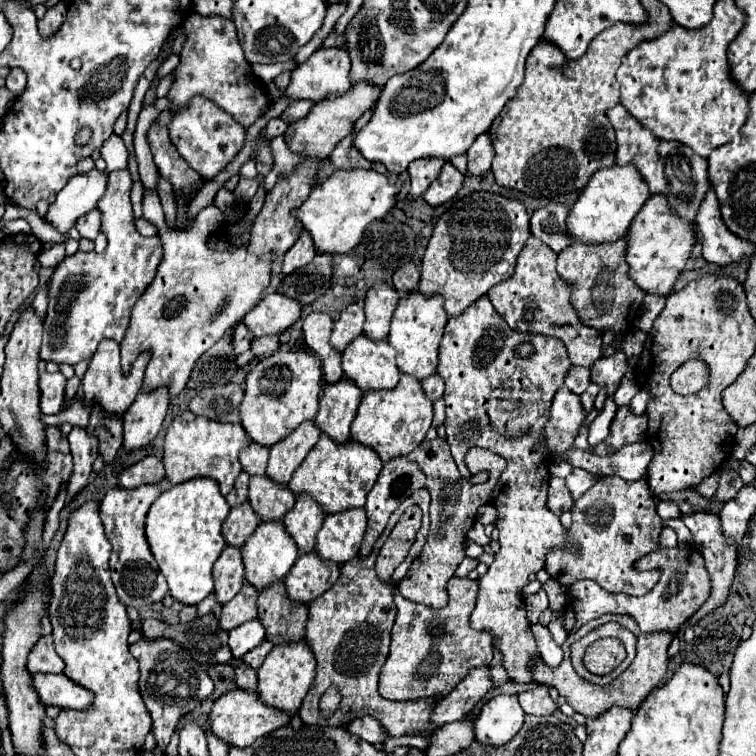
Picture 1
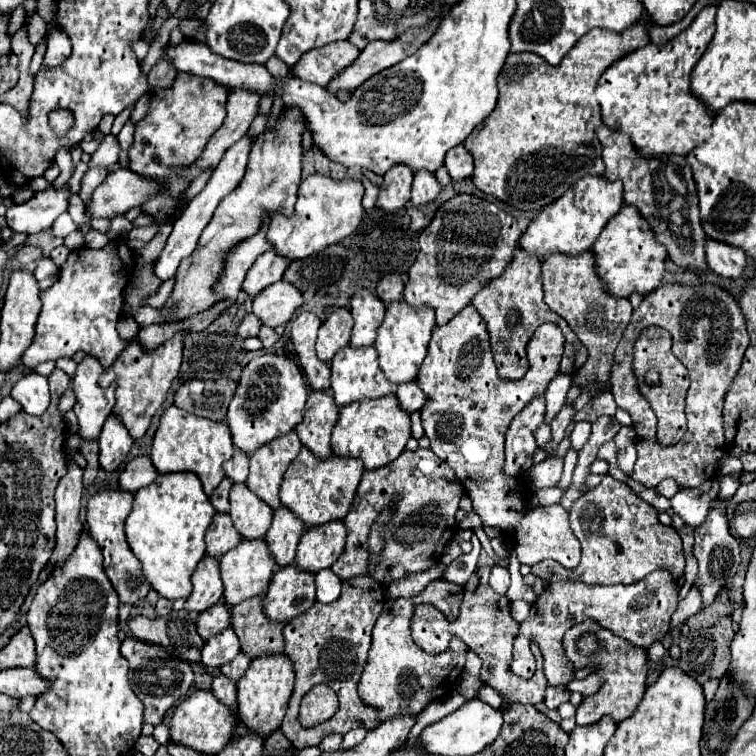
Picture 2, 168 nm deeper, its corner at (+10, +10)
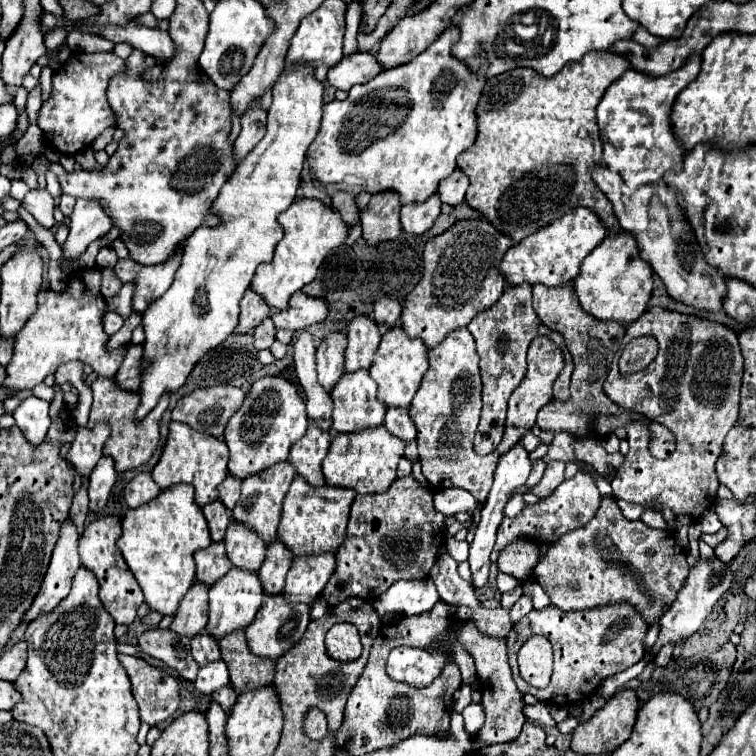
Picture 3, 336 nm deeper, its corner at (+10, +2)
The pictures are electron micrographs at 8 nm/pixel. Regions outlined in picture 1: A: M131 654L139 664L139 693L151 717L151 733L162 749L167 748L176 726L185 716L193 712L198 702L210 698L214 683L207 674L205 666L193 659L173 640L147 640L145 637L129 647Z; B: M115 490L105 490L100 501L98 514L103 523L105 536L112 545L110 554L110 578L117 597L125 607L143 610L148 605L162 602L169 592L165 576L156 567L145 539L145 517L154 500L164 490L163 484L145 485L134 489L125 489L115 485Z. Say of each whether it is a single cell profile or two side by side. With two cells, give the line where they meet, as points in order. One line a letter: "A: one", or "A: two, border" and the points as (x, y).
A: one
B: one

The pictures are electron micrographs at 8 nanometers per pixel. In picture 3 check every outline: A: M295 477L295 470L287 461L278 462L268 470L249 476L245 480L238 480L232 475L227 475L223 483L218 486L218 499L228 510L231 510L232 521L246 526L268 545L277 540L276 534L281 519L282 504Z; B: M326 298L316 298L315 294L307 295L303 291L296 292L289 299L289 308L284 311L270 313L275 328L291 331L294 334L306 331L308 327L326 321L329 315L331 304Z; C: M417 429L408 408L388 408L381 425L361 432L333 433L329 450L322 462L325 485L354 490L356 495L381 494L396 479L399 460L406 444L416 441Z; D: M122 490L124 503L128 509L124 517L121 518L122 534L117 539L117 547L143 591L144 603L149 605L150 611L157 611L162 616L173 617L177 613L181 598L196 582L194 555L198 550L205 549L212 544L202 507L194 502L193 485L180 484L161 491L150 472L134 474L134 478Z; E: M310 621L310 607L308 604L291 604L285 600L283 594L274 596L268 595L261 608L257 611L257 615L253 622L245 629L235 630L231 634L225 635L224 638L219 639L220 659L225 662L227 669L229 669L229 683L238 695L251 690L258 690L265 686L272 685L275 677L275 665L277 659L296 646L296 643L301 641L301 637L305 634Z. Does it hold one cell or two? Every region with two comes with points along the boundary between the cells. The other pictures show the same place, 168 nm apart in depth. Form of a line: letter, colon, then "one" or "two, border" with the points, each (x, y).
A: two, border (242, 480), (240, 495), (234, 506), (230, 509)
B: one
C: two, border (382, 423), (392, 435), (398, 437), (405, 444)
D: two, border (162, 491), (137, 507), (128, 509)
E: two, border (245, 629), (244, 637), (248, 649), (257, 655), (270, 657), (275, 661)

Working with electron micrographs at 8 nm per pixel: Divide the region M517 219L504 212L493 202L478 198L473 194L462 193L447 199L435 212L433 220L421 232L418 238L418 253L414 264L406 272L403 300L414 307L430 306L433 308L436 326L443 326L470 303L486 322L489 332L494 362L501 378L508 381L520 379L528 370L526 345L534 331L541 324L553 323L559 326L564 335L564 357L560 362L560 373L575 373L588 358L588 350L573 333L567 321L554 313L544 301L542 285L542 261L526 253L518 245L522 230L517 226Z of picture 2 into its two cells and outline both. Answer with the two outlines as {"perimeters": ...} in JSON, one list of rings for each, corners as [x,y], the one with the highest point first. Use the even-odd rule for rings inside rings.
{"perimeters":[[[[462,193],[447,199],[435,212],[433,220],[418,238],[418,253],[414,264],[406,272],[403,300],[414,307],[433,308],[436,326],[443,326],[470,303],[487,284],[501,276],[505,267],[513,259],[514,250],[523,235],[517,226],[517,219],[504,212],[493,202],[478,198],[473,194]]],[[[517,245],[513,259],[505,267],[500,277],[487,282],[472,299],[472,305],[486,322],[489,332],[494,362],[501,378],[508,381],[520,379],[528,370],[526,345],[534,331],[541,324],[553,323],[559,326],[564,335],[564,357],[560,362],[560,373],[575,373],[588,358],[588,350],[581,343],[577,334],[573,333],[567,321],[554,313],[544,301],[542,285],[542,261],[526,253],[522,246]]]]}

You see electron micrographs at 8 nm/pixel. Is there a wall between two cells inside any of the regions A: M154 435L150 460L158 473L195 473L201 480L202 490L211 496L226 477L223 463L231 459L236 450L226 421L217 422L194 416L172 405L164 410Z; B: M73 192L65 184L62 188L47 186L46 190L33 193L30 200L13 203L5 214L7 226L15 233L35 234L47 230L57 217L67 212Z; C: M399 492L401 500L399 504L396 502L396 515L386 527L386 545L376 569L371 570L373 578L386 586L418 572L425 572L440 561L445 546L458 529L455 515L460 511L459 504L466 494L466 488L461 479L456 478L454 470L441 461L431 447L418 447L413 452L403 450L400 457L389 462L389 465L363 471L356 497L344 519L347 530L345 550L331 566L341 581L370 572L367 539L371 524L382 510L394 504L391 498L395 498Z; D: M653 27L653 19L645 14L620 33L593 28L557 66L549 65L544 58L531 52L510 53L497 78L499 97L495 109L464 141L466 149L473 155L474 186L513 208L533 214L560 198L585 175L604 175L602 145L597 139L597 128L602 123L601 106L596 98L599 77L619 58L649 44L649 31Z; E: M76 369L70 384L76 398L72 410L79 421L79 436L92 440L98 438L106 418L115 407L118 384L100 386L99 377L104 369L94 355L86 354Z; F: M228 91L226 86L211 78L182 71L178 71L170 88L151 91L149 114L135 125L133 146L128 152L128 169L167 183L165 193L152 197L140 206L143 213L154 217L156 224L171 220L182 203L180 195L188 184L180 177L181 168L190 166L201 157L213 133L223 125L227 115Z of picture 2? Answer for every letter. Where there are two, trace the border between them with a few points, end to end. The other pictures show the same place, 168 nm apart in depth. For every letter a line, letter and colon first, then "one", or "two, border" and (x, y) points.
A: one
B: one
C: one
D: one
E: one
F: one

